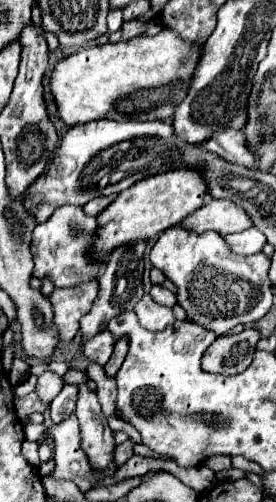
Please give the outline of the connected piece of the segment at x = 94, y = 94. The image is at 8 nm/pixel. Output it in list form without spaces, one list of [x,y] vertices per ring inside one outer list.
[[[161,30],[157,36],[135,36],[125,42],[119,40],[117,44],[107,42],[103,46],[93,46],[77,54],[71,54],[61,62],[57,62],[49,80],[51,96],[59,110],[59,120],[65,126],[73,128],[75,124],[87,124],[101,118],[115,122],[171,118],[177,104],[185,98],[185,92],[189,88],[189,78],[193,74],[193,68],[197,66],[199,56],[201,48],[187,46],[175,32],[169,30]]]

